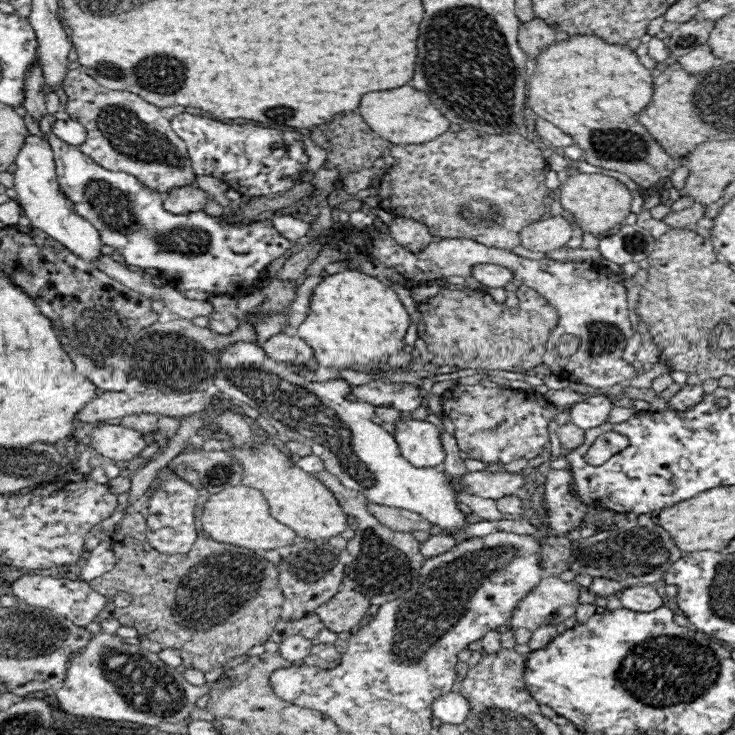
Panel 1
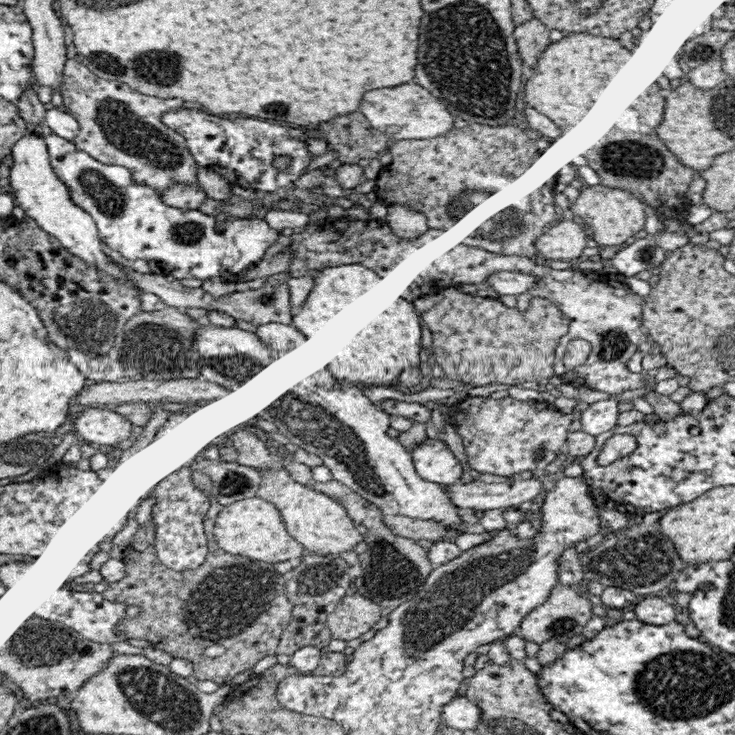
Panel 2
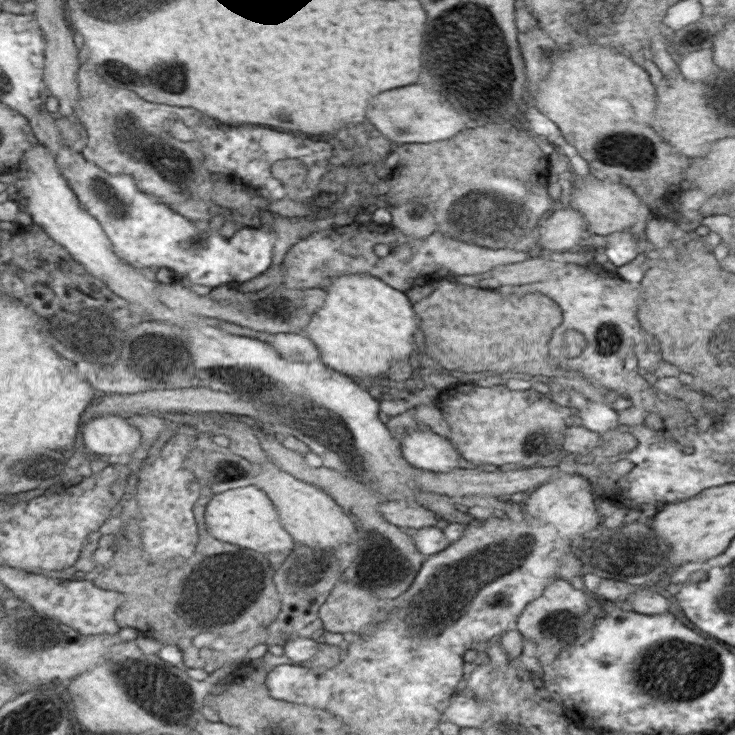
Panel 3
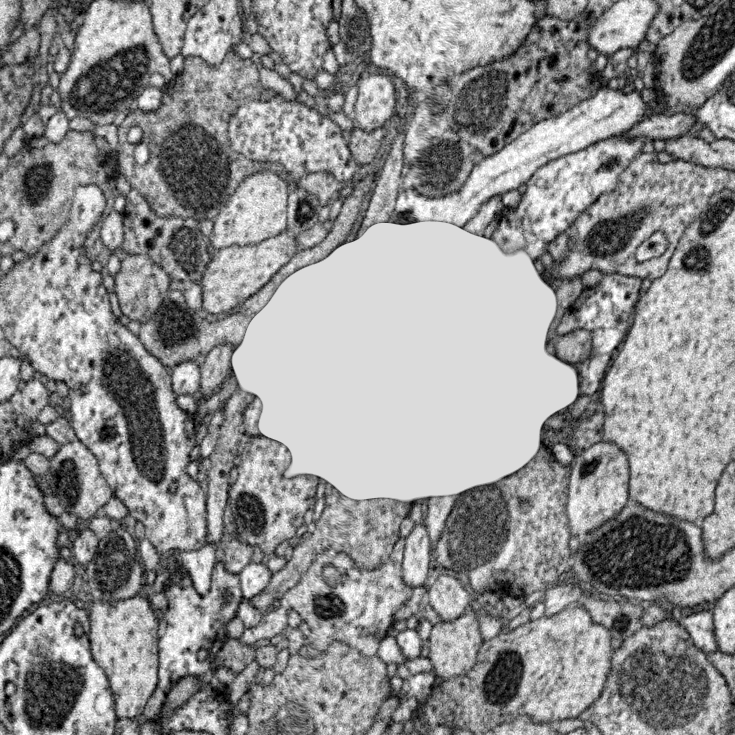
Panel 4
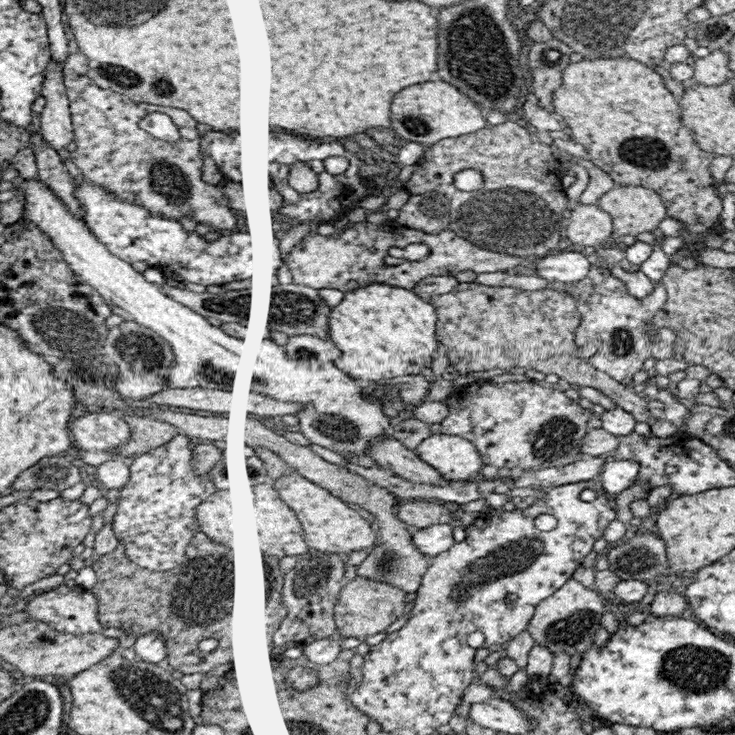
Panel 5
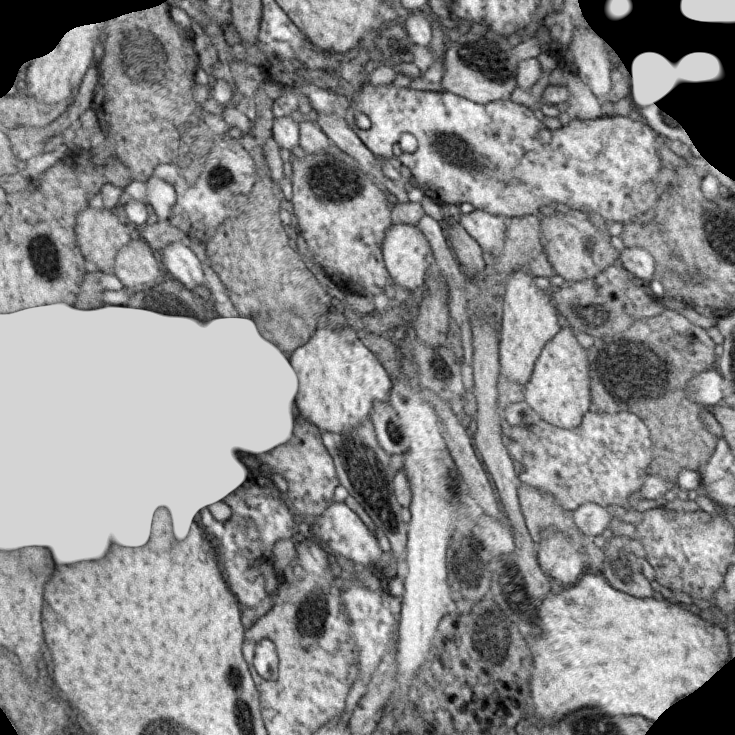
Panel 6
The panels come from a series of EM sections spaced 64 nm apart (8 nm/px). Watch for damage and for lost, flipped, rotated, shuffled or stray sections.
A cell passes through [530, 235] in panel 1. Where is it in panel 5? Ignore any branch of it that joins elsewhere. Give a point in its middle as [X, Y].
[589, 226]

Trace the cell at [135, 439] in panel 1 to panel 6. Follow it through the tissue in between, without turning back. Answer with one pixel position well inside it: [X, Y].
[556, 555]

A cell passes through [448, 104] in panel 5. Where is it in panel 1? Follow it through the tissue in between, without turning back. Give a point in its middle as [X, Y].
[404, 116]

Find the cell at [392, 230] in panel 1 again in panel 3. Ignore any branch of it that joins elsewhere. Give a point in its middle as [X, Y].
[414, 220]

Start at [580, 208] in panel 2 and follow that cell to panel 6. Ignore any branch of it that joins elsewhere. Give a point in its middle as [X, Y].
[101, 235]

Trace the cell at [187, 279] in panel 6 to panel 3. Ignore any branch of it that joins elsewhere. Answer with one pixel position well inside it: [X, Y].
[519, 274]

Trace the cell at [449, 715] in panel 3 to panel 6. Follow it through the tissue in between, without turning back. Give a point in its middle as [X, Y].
[594, 61]

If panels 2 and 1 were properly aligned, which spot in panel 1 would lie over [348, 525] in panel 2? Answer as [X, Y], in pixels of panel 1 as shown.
[338, 513]

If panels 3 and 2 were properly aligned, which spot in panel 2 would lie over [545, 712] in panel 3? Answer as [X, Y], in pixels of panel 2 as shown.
[552, 720]

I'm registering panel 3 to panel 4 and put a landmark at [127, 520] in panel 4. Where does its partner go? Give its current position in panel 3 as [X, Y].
[580, 557]

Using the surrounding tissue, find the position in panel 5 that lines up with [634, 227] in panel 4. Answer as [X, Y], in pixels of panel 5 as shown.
[146, 150]

